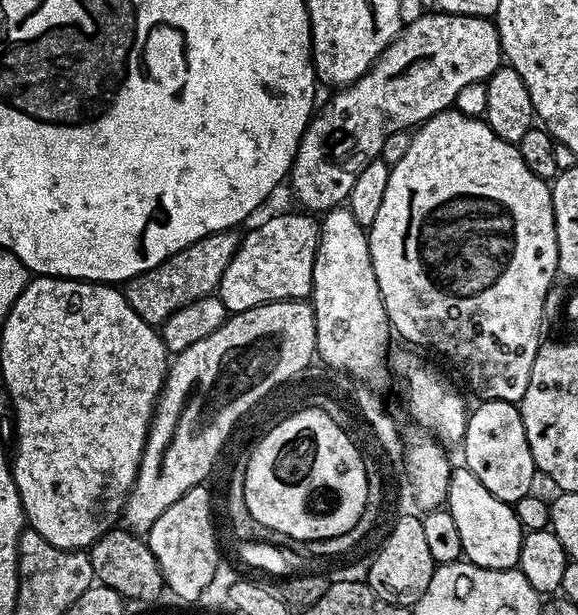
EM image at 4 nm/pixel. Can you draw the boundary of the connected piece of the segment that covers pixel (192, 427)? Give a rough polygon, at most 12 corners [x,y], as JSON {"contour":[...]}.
{"contour":[[308,300],[170,360],[123,521],[208,482],[233,424],[317,352]]}

